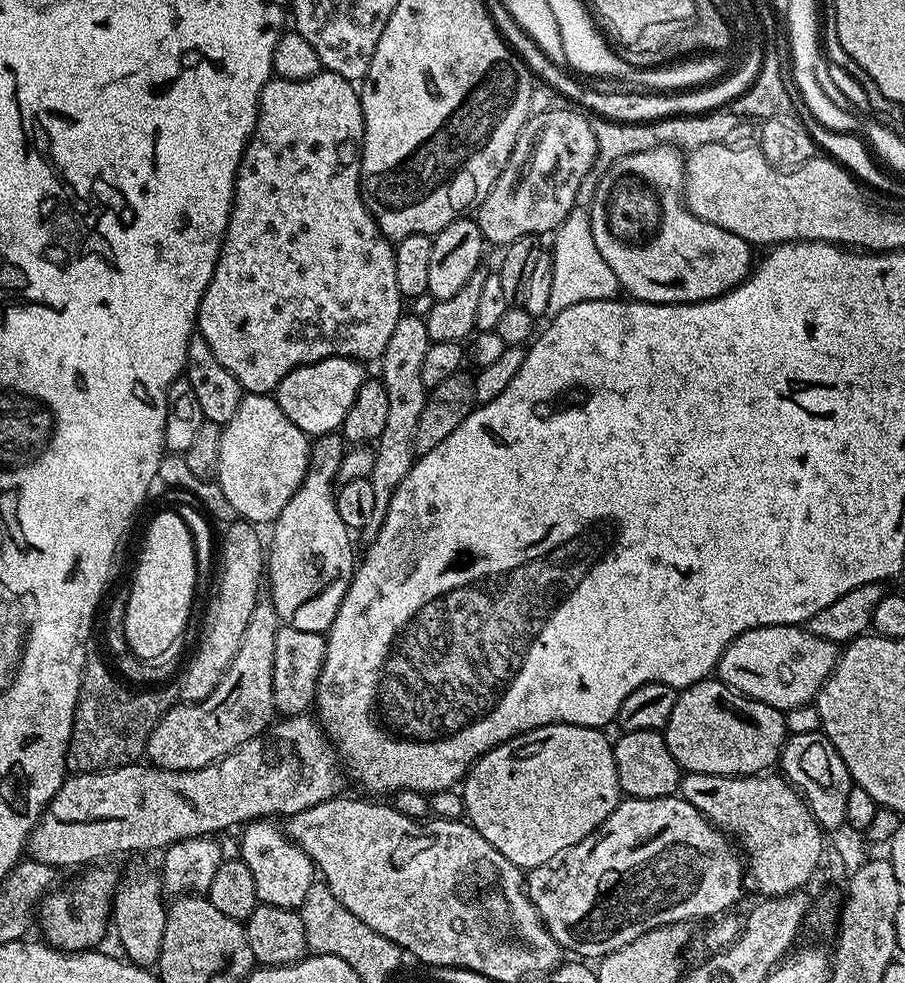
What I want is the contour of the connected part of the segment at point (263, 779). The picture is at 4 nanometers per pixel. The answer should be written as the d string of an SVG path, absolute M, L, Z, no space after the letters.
M311 715L285 716L277 719L263 734L250 738L229 756L215 760L198 770L175 772L157 768L148 762L127 764L105 772L72 774L54 794L36 828L28 836L27 855L54 869L72 868L75 864L92 866L119 852L152 852L191 836L212 836L227 828L243 826L253 820L287 818L323 800L333 799L340 784L341 765L319 719Z

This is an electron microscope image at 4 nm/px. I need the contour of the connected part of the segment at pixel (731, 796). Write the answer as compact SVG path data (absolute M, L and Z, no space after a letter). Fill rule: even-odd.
M684 772L680 778L678 795L690 802L694 810L701 812L721 832L734 838L746 861L746 884L757 892L757 897L785 896L788 892L799 892L808 879L817 875L823 856L826 833L808 809L803 796L784 779L783 775L761 774L758 776L719 776Z

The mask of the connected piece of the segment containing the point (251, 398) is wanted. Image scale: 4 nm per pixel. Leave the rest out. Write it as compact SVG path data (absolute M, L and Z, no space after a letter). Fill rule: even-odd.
M250 392L238 402L234 418L221 427L215 481L241 521L268 526L302 486L311 456L310 437L282 414L275 395Z

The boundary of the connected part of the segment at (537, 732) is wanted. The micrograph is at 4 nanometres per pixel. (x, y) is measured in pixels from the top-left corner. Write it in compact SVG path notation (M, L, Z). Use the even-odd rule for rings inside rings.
M547 724L541 728L524 732L504 744L499 744L497 748L492 748L486 755L479 756L472 763L472 767L469 768L467 776L462 781L464 816L467 823L471 824L474 830L478 830L478 834L482 834L482 838L486 838L486 842L490 842L490 846L494 846L494 850L498 850L498 854L510 858L510 862L514 862L514 866L518 866L521 870L531 870L542 866L546 862L550 862L550 858L554 858L554 854L582 842L582 838L586 838L591 832L599 828L600 823L620 805L622 799L618 770L614 766L613 741L607 740L603 736L604 734L598 728L574 726L573 724Z

